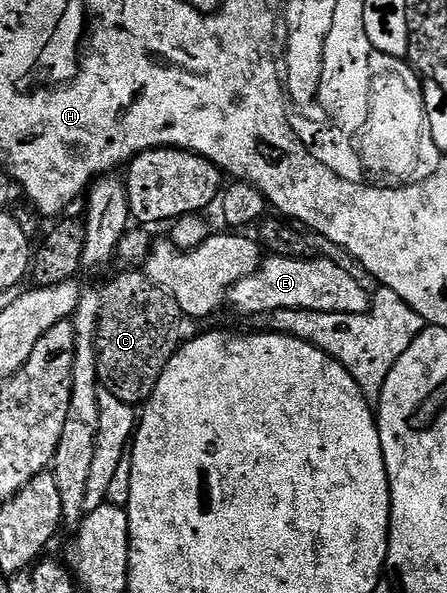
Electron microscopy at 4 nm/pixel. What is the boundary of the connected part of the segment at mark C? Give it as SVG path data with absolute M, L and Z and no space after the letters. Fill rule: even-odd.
M144 272L137 273L121 273L105 290L99 293L99 308L97 310L97 335L95 344L97 347L97 380L100 388L109 392L108 396L115 400L121 400L124 404L134 407L140 406L148 401L149 396L153 393L153 388L157 386L159 375L167 367L167 363L172 359L175 352L175 344L173 345L173 336L177 333L177 320L182 320L183 314L181 308L175 303L175 299L167 292L166 289L159 288L150 277L145 276Z

